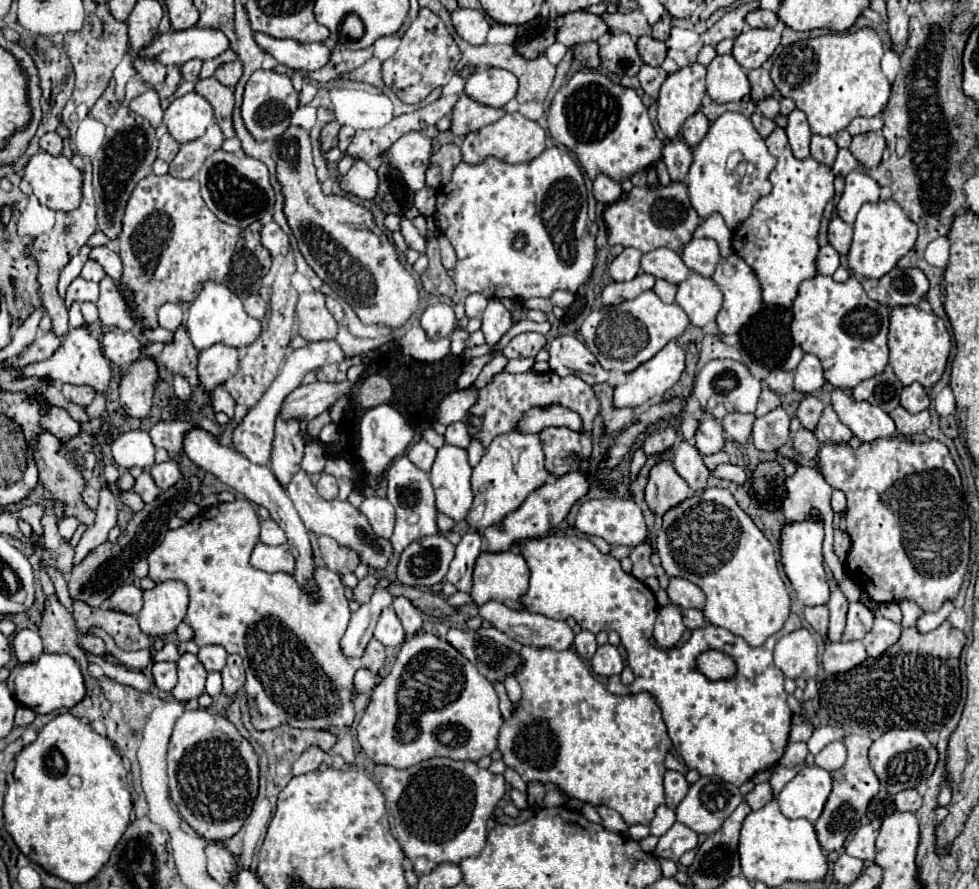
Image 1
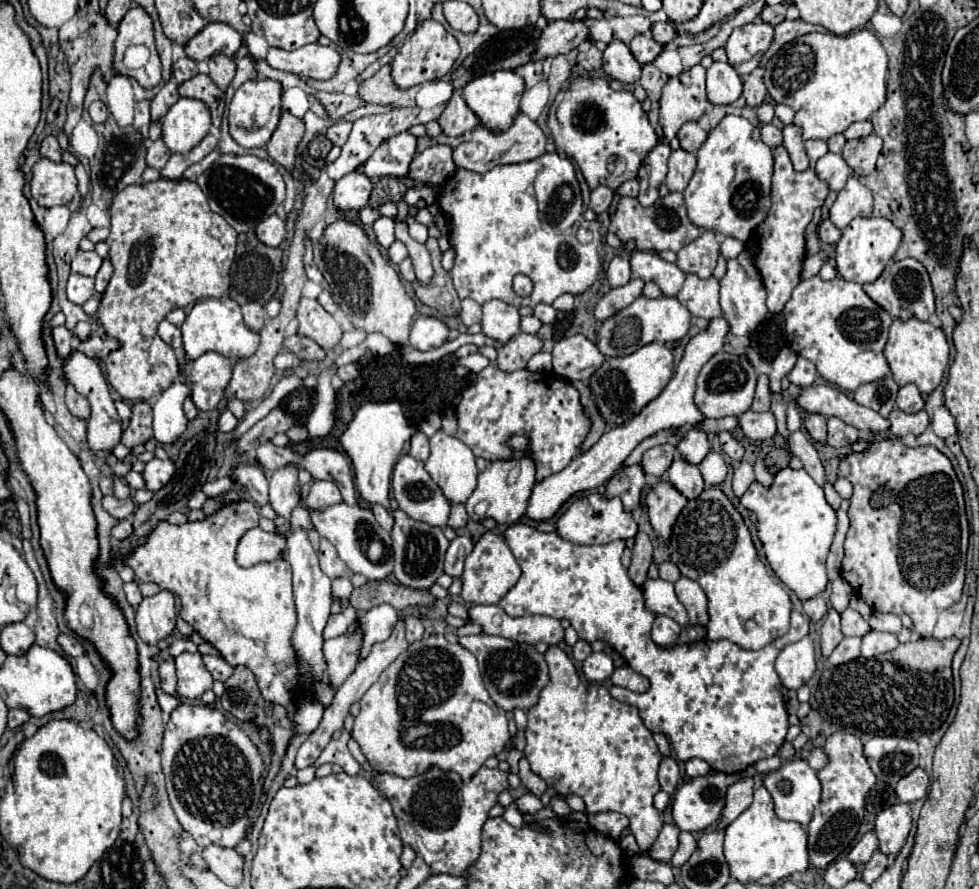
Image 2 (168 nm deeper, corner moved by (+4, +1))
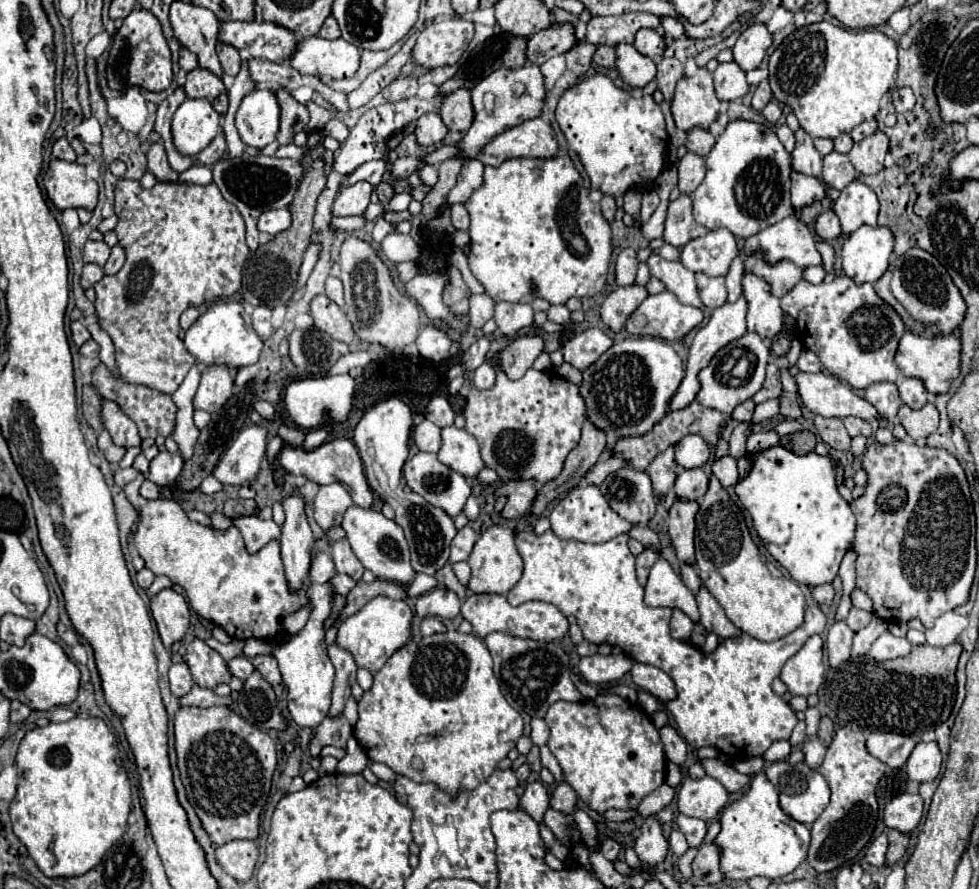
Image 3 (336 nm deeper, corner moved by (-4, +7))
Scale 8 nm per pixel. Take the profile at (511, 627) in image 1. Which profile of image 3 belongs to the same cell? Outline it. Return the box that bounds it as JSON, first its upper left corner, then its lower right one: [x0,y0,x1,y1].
[461,593,569,641]

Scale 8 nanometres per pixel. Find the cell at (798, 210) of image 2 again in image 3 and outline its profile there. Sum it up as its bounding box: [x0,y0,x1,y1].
[791,171,827,211]

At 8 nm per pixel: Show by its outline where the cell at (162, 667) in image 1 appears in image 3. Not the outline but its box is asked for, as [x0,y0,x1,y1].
[169,661,193,697]

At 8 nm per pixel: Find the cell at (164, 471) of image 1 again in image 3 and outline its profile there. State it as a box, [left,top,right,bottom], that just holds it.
[147,451,183,485]

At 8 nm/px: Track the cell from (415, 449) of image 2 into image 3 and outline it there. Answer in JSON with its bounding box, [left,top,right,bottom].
[413,419,441,453]

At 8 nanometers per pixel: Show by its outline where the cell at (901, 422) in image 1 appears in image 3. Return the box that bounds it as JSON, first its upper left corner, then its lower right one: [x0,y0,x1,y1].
[897,403,939,437]

